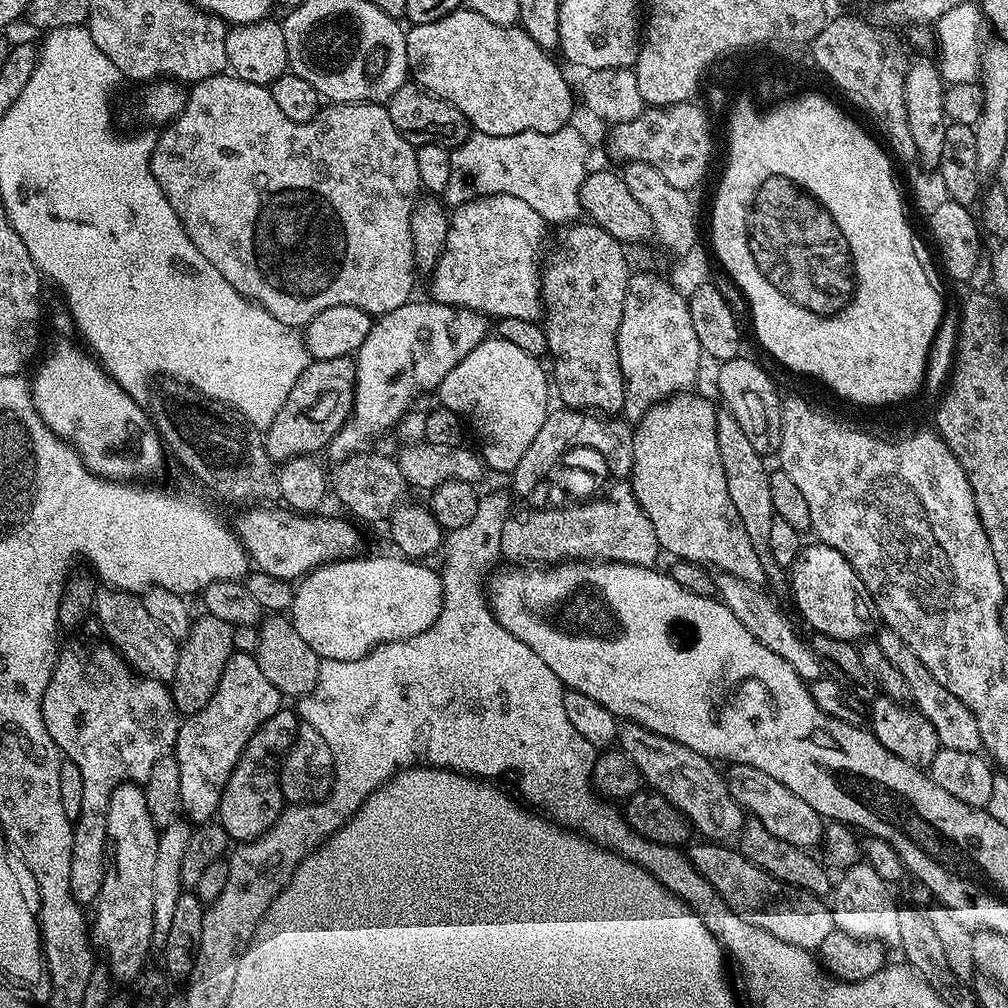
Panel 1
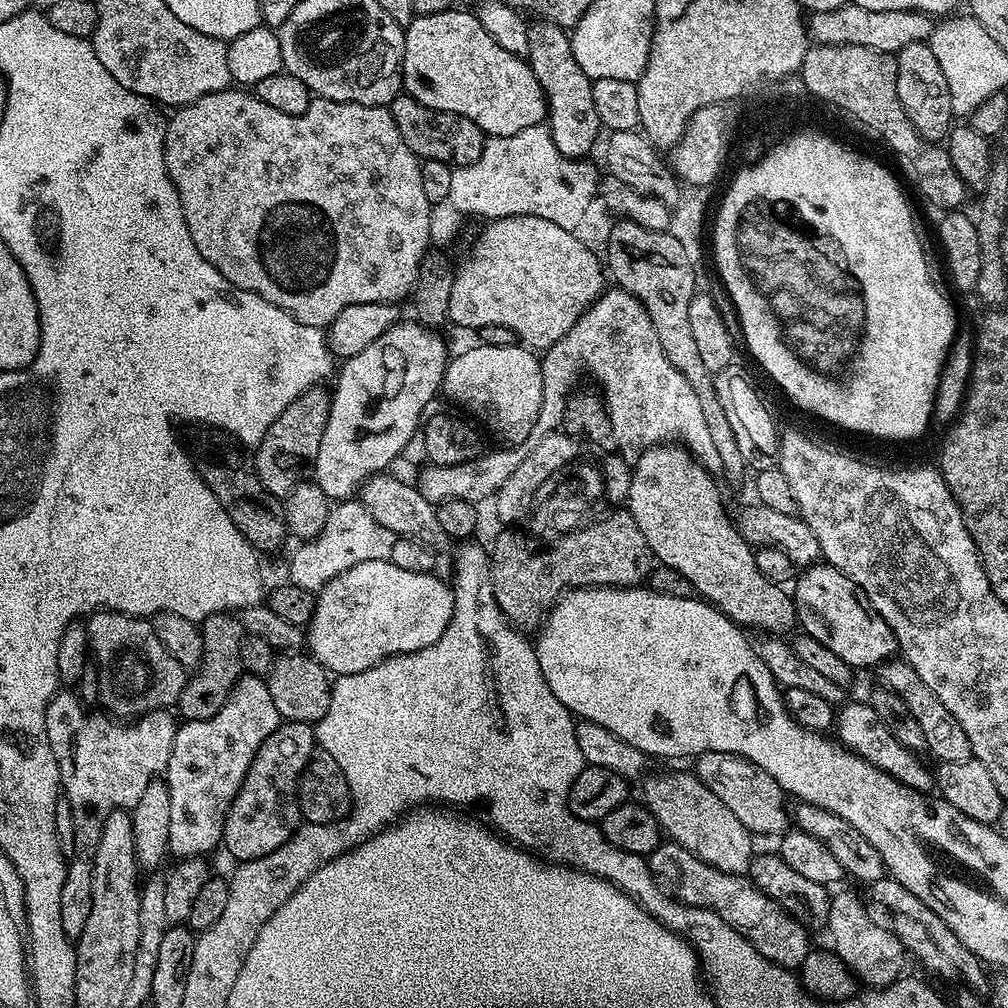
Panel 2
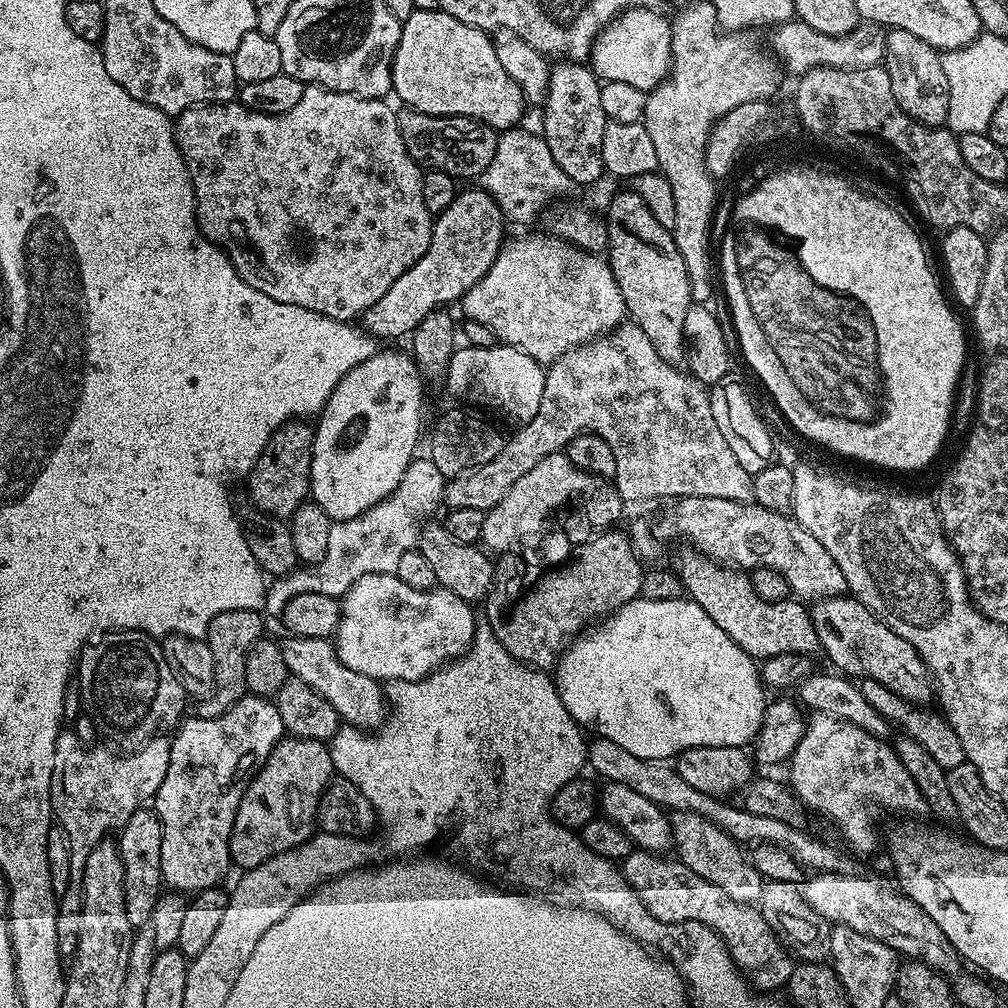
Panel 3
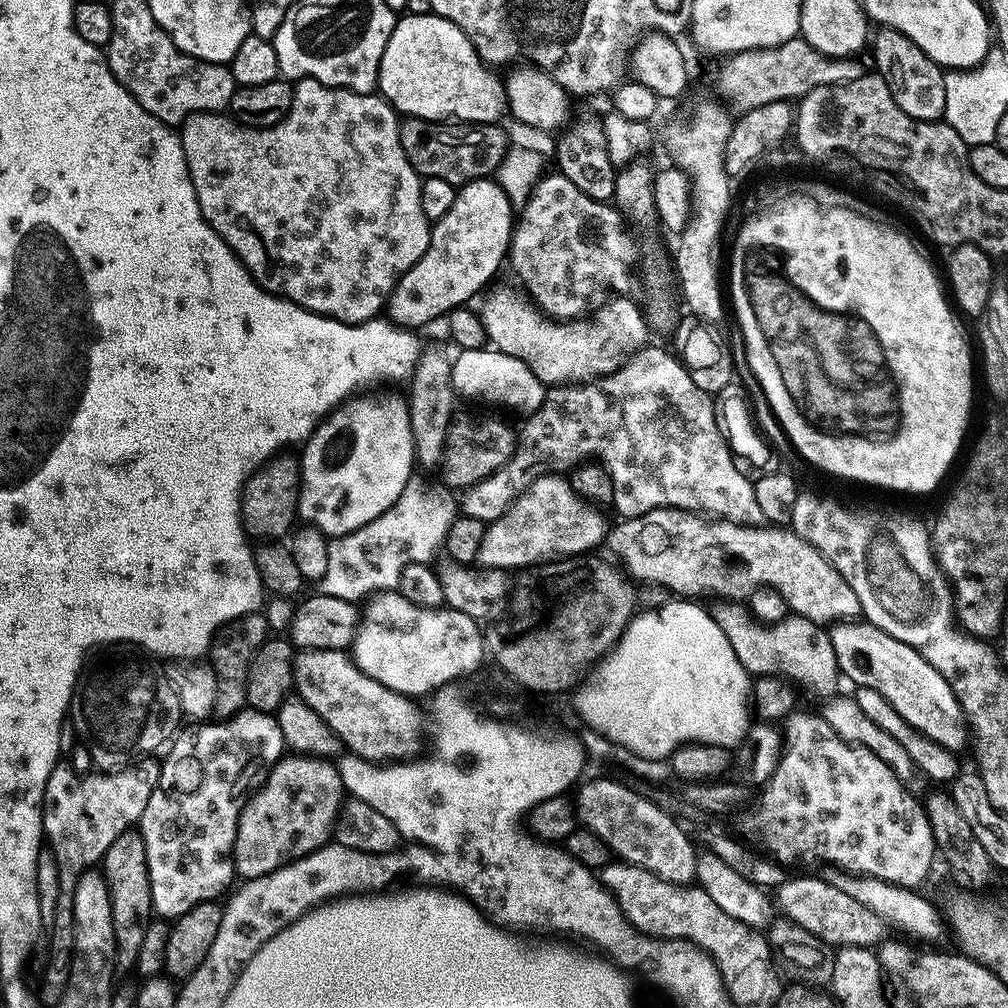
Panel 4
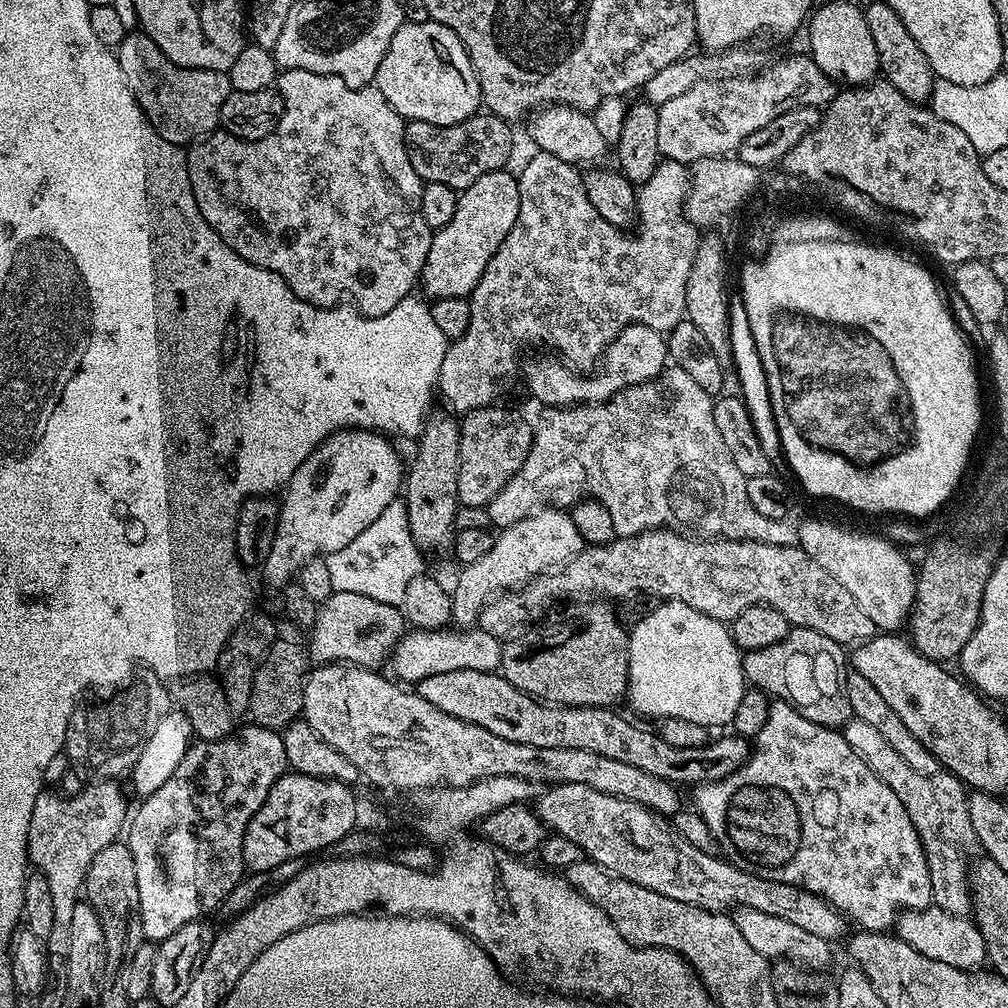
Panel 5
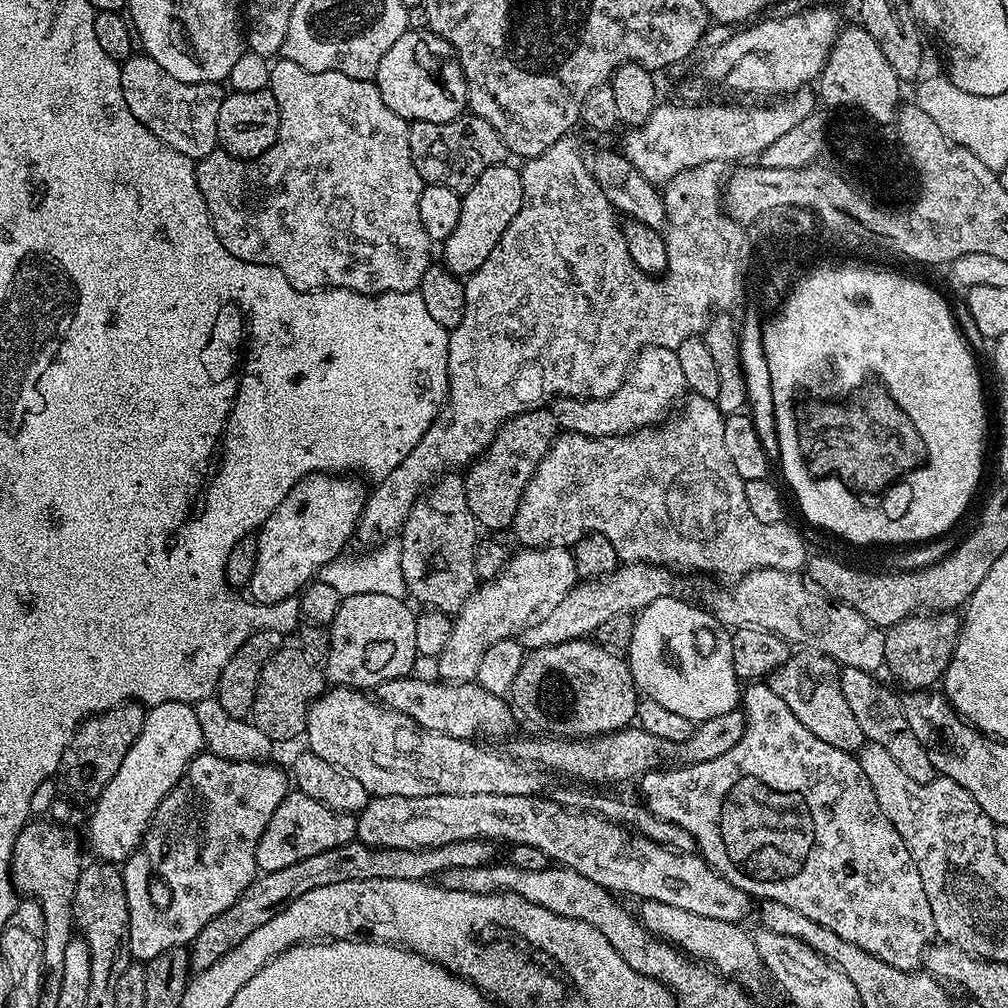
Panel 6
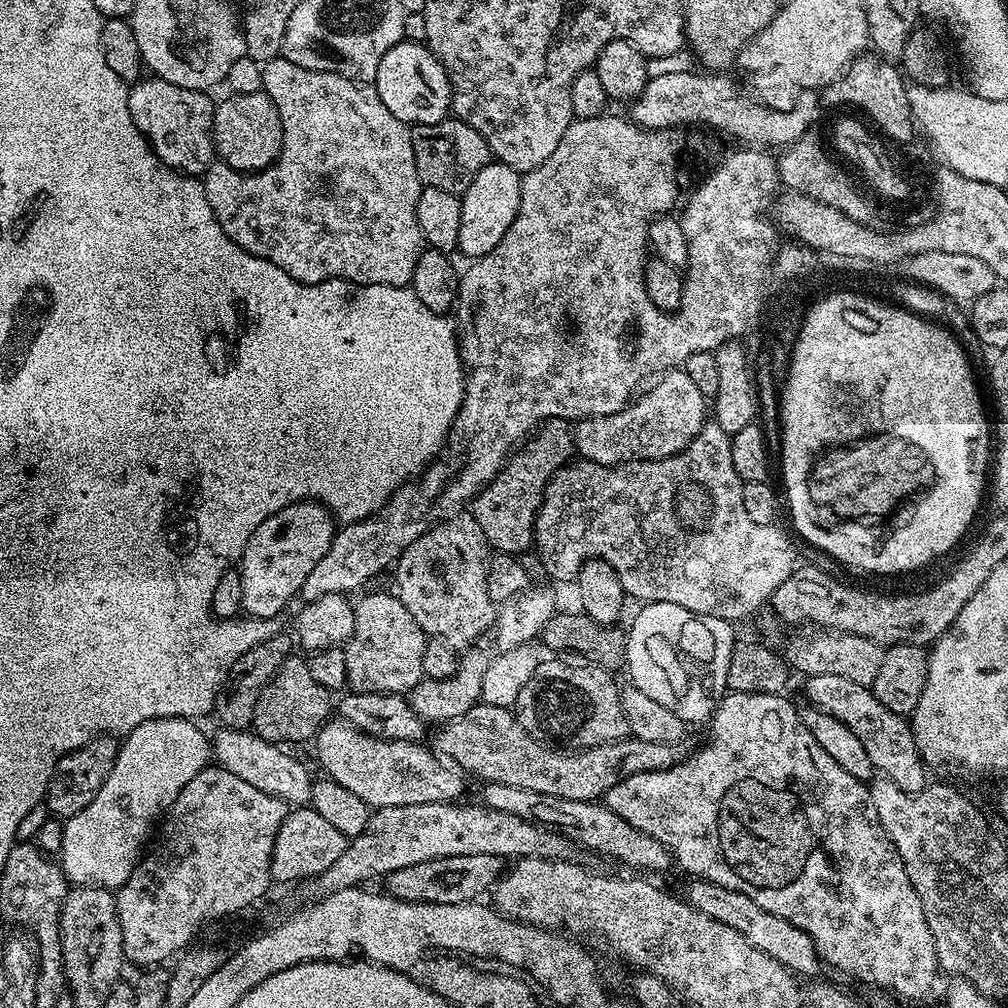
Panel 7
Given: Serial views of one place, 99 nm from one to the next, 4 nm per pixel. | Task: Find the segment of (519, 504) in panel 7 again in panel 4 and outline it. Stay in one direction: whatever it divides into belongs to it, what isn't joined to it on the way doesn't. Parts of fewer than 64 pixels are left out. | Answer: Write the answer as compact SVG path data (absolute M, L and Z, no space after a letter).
M457 411L446 434L444 458L438 465L438 472L444 475L442 484L451 490L463 490L482 482L482 478L494 474L515 454L517 439L517 429L496 416L475 416L472 412Z

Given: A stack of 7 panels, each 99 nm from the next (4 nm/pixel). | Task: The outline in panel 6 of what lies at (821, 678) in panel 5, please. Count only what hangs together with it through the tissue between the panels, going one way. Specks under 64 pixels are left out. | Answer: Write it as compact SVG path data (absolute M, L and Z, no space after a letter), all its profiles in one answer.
M819 654L800 655L804 656L789 655L788 661L767 677L768 688L774 690L774 694L786 702L786 706L790 706L794 718L798 718L798 722L802 722L802 726L806 726L814 738L822 738L826 746L834 746L843 752L859 753L866 741L862 726L858 726L840 689L837 665Z

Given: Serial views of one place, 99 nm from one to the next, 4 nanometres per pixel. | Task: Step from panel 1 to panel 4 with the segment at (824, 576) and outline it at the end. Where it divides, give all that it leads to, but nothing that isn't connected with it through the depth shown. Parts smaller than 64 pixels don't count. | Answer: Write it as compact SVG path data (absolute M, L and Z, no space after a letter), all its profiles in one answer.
M841 622L831 625L830 635L834 646L834 658L838 658L841 677L845 681L853 680L856 688L878 690L914 730L918 730L926 738L938 742L953 754L960 754L970 744L970 727L968 717L954 690L942 678L918 650L906 646L906 642L898 642L898 638L890 638L882 630L867 622Z

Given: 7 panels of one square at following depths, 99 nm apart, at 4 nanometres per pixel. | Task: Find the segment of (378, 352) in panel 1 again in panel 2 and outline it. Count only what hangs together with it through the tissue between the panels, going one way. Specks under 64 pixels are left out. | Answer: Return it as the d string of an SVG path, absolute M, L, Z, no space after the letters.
M397 322L394 326L390 326L390 330L386 330L386 334L382 334L382 338L377 338L376 341L370 342L370 346L366 346L366 350L362 350L362 354L354 354L349 360L343 361L339 365L338 371L335 373L334 381L336 380L336 389L331 389L330 395L332 405L330 406L330 418L326 418L326 430L322 433L322 442L318 442L318 454L314 461L314 483L327 494L329 501L339 502L349 499L359 489L364 481L370 477L383 473L394 462L400 460L400 451L406 446L406 442L414 437L414 434L421 427L422 421L420 415L422 408L426 402L434 399L441 391L444 382L444 371L448 369L450 359L450 351L444 345L444 340L439 336L439 331L433 330L429 325L419 322L411 322L412 324L404 324L405 322Z

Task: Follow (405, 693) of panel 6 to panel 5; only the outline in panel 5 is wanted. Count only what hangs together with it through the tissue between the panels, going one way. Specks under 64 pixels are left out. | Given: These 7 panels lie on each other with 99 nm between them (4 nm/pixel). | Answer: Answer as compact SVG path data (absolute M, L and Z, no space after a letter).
M450 670L446 674L419 681L418 693L430 702L430 706L436 706L466 724L488 730L498 738L506 738L506 742L602 754L602 758L628 762L630 766L638 766L638 770L646 770L646 774L654 778L662 778L677 786L718 782L737 772L750 755L749 741L735 734L727 734L721 740L713 739L701 748L676 749L655 731L647 732L623 720L612 708L562 708L535 700L514 687L499 671Z

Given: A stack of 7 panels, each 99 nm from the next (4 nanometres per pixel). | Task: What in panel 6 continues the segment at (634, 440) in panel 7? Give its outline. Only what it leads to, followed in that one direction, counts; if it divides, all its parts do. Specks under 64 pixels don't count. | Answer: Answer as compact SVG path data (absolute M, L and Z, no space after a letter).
M646 348L633 360L622 386L618 386L618 390L605 400L576 400L573 396L561 396L551 401L550 411L564 432L577 432L594 438L622 436L661 423L673 411L672 403L676 399L679 401L685 392L682 366L678 363L676 351Z

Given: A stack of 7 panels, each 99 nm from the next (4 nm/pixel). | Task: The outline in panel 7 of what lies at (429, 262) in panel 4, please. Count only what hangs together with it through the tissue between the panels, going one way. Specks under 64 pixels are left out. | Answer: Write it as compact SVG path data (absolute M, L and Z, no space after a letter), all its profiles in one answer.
M490 162L478 170L478 178L460 196L462 226L458 230L458 248L461 253L464 251L468 258L485 256L502 242L506 230L510 230L510 222L518 214L521 179L521 173L499 162Z

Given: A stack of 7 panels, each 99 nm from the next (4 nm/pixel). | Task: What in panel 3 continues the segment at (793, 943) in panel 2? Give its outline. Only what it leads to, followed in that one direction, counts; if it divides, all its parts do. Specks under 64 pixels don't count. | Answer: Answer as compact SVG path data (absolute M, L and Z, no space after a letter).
M633 850L629 856L624 857L622 861L624 877L628 885L638 894L642 906L646 906L646 910L650 914L654 914L654 918L658 918L658 922L667 924L702 922L702 926L710 926L722 937L724 945L732 953L732 960L736 967L744 973L753 989L764 994L775 993L777 991L775 988L783 989L792 973L794 960L789 949L780 943L776 933L766 922L766 918L762 918L759 907L734 902L734 898L730 898L730 894L718 890L718 886L706 882L706 878L694 874L694 870L690 870L685 864L680 863L679 859L667 860L668 858L664 854L653 854L643 850Z

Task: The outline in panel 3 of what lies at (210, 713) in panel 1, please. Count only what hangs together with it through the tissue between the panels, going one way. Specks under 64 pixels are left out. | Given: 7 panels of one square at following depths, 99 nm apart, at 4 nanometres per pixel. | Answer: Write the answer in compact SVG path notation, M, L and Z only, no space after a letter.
M251 694L234 702L234 706L230 706L230 710L226 710L218 718L191 719L185 719L175 729L176 737L171 737L168 745L170 766L166 766L166 778L162 778L162 786L158 786L154 797L154 811L162 830L160 878L176 894L195 894L207 888L215 888L221 883L220 879L230 869L230 834L234 830L234 814L242 802L242 794L256 776L257 770L264 765L276 743L286 736L282 714L278 714L275 703L271 699Z

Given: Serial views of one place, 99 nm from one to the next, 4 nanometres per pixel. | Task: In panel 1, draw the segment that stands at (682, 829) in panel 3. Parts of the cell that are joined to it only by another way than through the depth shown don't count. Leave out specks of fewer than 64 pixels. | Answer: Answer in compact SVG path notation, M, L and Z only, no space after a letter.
M624 722L618 728L618 748L619 751L625 752L634 762L634 766L638 766L641 781L651 791L662 794L678 809L679 812L687 818L688 823L692 825L697 833L701 832L703 839L708 842L724 842L727 836L735 837L743 828L746 819L746 813L741 808L740 803L735 800L728 789L728 781L719 772L717 765L708 757L698 754L694 750L690 750L690 746L686 746L682 742L674 742L670 738L666 738L657 732L651 732L648 728L643 728L641 724Z

